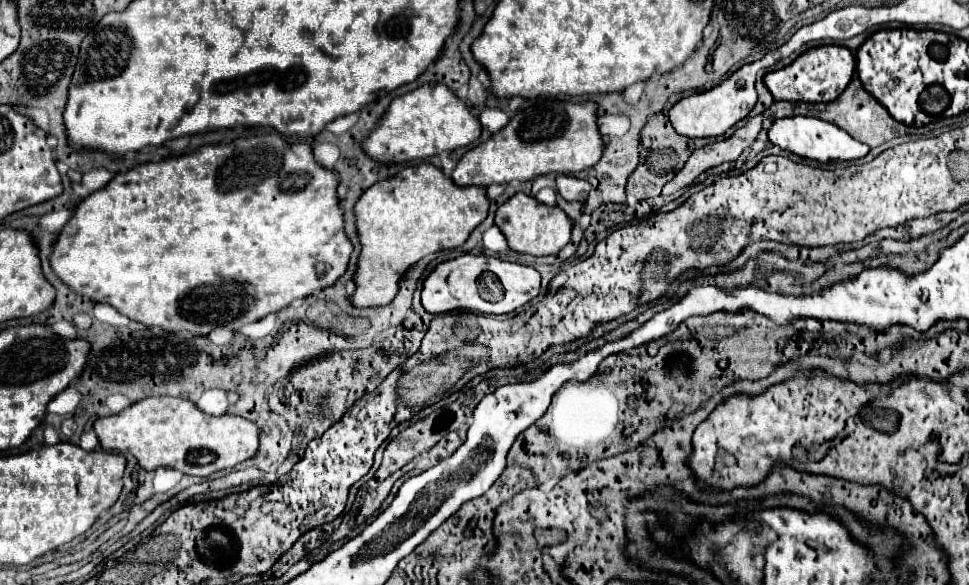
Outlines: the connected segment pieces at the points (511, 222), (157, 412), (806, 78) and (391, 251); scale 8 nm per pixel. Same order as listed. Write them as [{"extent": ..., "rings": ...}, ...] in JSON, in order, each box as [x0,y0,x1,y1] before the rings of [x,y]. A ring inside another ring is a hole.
[{"extent":[494,193,572,257],"rings":[[[516,193],[506,203],[502,203],[496,211],[494,223],[504,233],[508,247],[512,251],[528,253],[528,255],[534,255],[534,257],[558,253],[570,241],[570,231],[572,231],[572,221],[568,219],[568,215],[560,207],[542,205],[526,193]]]},{"extent":[94,397,258,477],"rings":[[[146,397],[124,411],[94,421],[100,447],[112,453],[132,453],[146,471],[170,467],[184,475],[210,477],[220,469],[230,469],[258,449],[258,427],[238,415],[212,417],[202,413],[192,401],[180,397]]]},{"extent":[764,45,854,103],"rings":[[[824,45],[802,53],[794,63],[784,69],[764,75],[764,85],[776,101],[806,101],[806,103],[830,103],[834,101],[850,83],[854,75],[854,55],[846,47]]]},{"extent":[348,163,488,307],"rings":[[[422,163],[366,189],[354,205],[356,229],[362,251],[354,273],[356,289],[348,297],[352,307],[382,307],[400,289],[400,279],[410,265],[430,253],[460,247],[472,229],[488,215],[488,197],[482,187],[456,187],[442,169]]]}]

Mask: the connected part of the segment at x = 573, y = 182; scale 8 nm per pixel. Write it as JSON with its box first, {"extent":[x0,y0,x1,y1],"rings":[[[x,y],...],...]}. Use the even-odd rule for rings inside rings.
{"extent":[556,175,592,201],"rings":[[[558,175],[556,177],[556,187],[558,187],[558,193],[566,199],[566,201],[586,201],[592,185],[584,179],[578,179],[578,177],[572,177],[572,175]]]}

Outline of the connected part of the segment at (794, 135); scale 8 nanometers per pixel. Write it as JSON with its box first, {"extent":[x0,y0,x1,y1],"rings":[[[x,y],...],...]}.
{"extent":[768,117,870,163],"rings":[[[786,117],[786,119],[778,119],[772,123],[768,137],[774,145],[778,145],[780,149],[794,153],[798,157],[804,159],[814,159],[818,163],[828,163],[828,161],[854,161],[854,159],[862,159],[870,147],[852,139],[846,131],[842,131],[840,127],[836,127],[834,123],[828,121],[820,121],[814,117]]]}

